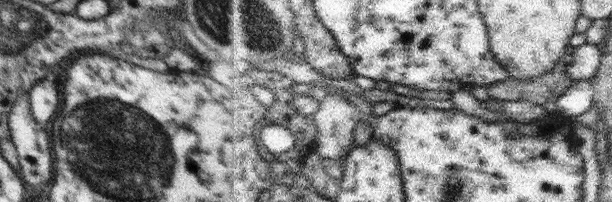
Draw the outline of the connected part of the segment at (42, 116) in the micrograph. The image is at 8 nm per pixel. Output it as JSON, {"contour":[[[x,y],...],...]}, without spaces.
{"contour":[[[47,76],[29,90],[32,113],[43,126],[55,116],[59,108],[59,85],[55,76]]]}

